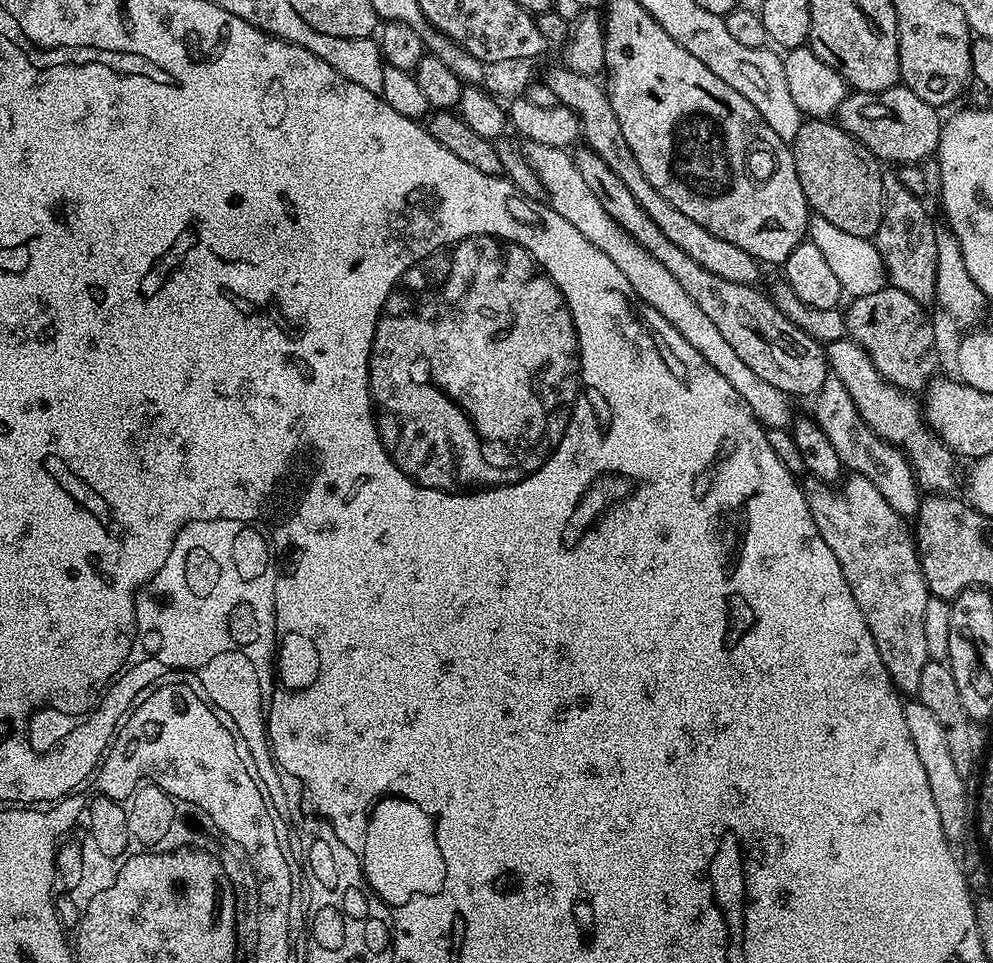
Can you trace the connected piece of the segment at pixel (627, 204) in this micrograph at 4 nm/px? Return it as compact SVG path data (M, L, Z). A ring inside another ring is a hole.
M587 146L577 147L575 151L571 153L574 166L578 166L578 174L582 174L594 198L602 202L602 210L606 210L606 214L610 214L610 218L614 218L614 222L626 230L626 234L634 237L635 242L650 252L662 266L666 266L670 274L674 274L682 290L686 290L690 299L710 317L710 322L714 322L714 327L725 336L738 358L742 358L742 362L746 362L746 366L750 366L758 378L770 382L770 386L778 386L778 390L789 397L814 397L830 375L828 357L820 341L810 338L802 329L794 326L794 322L785 318L765 293L763 296L759 292L759 287L726 282L726 278L710 274L706 266L698 266L698 262L662 234L662 230L638 204L634 194L630 194L618 174L614 174L614 170L610 170L610 166L606 166L598 154L594 154Z

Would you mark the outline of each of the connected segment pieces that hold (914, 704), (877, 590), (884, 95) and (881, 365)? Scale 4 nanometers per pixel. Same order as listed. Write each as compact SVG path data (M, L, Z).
M912 698L905 701L903 714L906 730L910 730L911 741L914 742L918 758L922 761L922 768L930 784L930 792L937 807L938 818L941 819L943 836L949 840L949 843L957 843L956 840L960 839L966 830L967 820L970 820L970 796L968 800L967 783L955 769L950 748L946 743L945 731L938 722L938 718L935 718L934 712L922 705L919 699Z
M857 474L848 478L839 485L840 492L835 492L835 487L823 484L821 480L811 478L805 479L805 484L803 481L802 491L810 506L814 526L818 526L818 534L822 534L822 542L834 550L834 558L838 558L838 566L842 566L842 574L846 574L846 586L850 586L850 594L854 594L854 602L858 602L858 610L862 610L862 618L866 618L866 626L870 626L874 646L878 646L878 654L890 674L892 685L897 692L912 698L922 683L922 666L929 661L923 619L930 593L923 577L916 538L909 521L895 512L872 482Z
M903 86L887 88L881 92L853 91L834 113L835 123L842 130L868 147L881 162L893 160L896 166L916 166L927 158L935 157L940 141L942 116L933 105L922 102L918 94Z
M885 286L874 294L855 297L852 305L844 312L844 321L848 327L847 339L853 340L874 362L874 366L884 375L885 380L896 388L902 388L909 394L920 394L932 383L936 372L936 356L932 353L932 347L936 340L932 337L932 324L928 321L925 305L914 302L910 294L902 294L902 290L891 286Z

